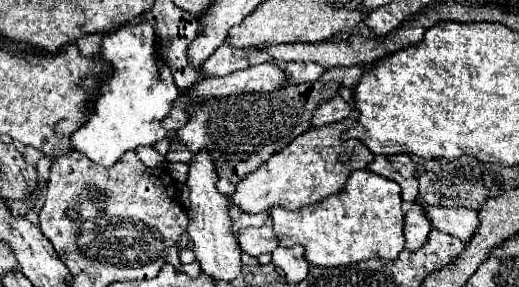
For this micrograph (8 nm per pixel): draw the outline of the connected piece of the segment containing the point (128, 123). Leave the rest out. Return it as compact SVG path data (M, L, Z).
M150 22L124 26L118 32L104 36L100 58L108 62L114 72L98 86L100 94L94 100L88 122L72 134L72 146L100 166L112 166L126 150L154 146L168 134L162 120L168 114L168 108L172 108L178 90L154 44L156 32Z

